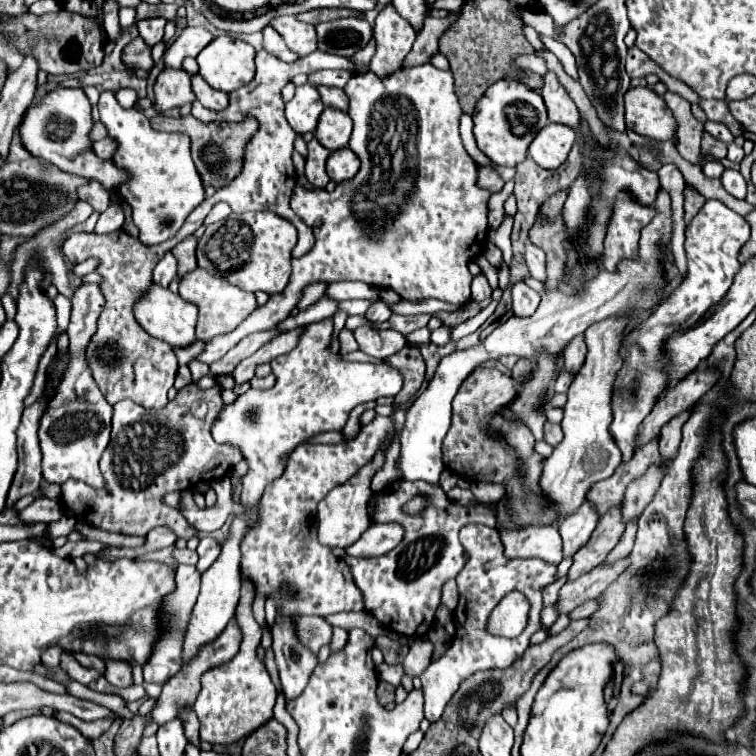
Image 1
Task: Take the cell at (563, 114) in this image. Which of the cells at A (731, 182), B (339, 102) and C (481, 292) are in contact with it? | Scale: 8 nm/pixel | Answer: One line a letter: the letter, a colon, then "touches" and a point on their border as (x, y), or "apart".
A: apart
B: apart
C: apart

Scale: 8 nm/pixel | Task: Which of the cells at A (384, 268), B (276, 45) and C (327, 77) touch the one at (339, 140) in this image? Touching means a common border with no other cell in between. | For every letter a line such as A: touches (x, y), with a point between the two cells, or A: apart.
A: touches (352, 127)
B: apart
C: apart

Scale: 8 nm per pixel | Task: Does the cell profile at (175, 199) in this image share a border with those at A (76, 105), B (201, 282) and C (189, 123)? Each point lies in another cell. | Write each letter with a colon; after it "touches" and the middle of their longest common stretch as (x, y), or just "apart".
A: touches (124, 169)
B: apart
C: touches (190, 147)

